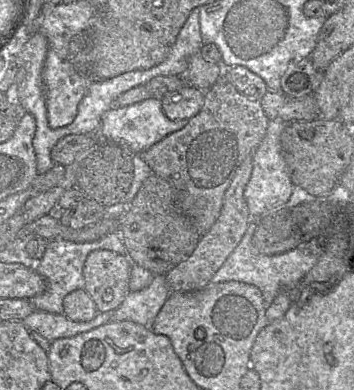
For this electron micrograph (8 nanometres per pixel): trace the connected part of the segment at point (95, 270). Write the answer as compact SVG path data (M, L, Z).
M94 250L83 267L84 289L94 301L98 312L116 310L129 289L132 262L127 255L110 250Z

